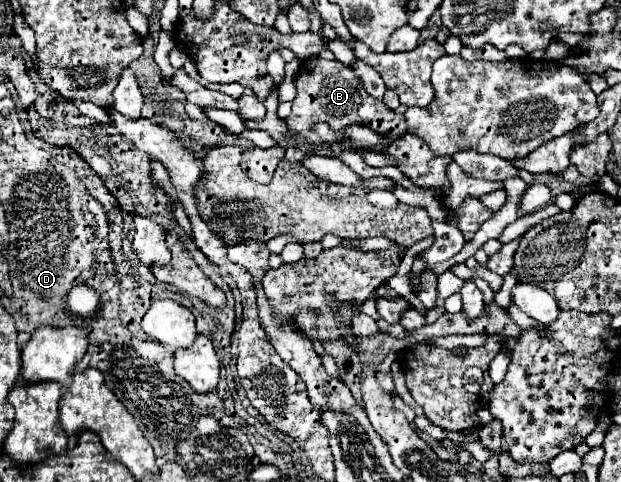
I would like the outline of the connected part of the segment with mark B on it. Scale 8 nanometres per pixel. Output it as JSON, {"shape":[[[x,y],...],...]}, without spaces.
{"shape":[[[317,56],[305,60],[301,64],[301,72],[297,76],[295,86],[297,86],[297,96],[291,102],[293,112],[287,118],[287,124],[293,132],[305,136],[311,144],[315,144],[317,146],[315,152],[319,156],[325,156],[325,146],[311,130],[311,124],[317,120],[327,122],[337,132],[349,124],[365,124],[383,136],[381,146],[391,144],[395,138],[399,138],[407,130],[403,114],[397,114],[395,110],[387,108],[383,100],[375,100],[373,96],[369,96],[361,84],[361,80],[355,76],[353,68],[345,66],[337,60],[321,60]]]}

